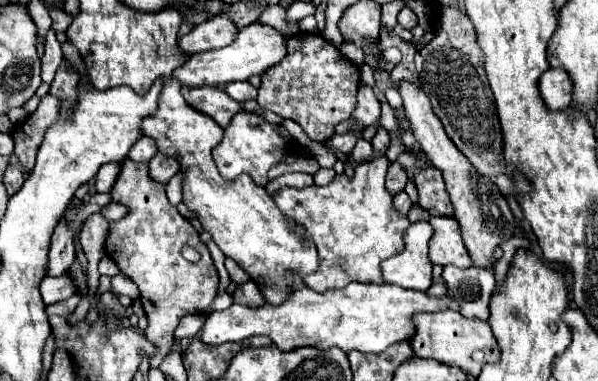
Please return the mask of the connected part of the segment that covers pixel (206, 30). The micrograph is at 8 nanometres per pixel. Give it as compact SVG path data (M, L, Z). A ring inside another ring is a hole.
M214 16L198 26L192 28L192 32L178 38L178 48L184 54L198 54L206 50L224 48L234 40L234 34L238 34L238 28L230 22L226 16Z

